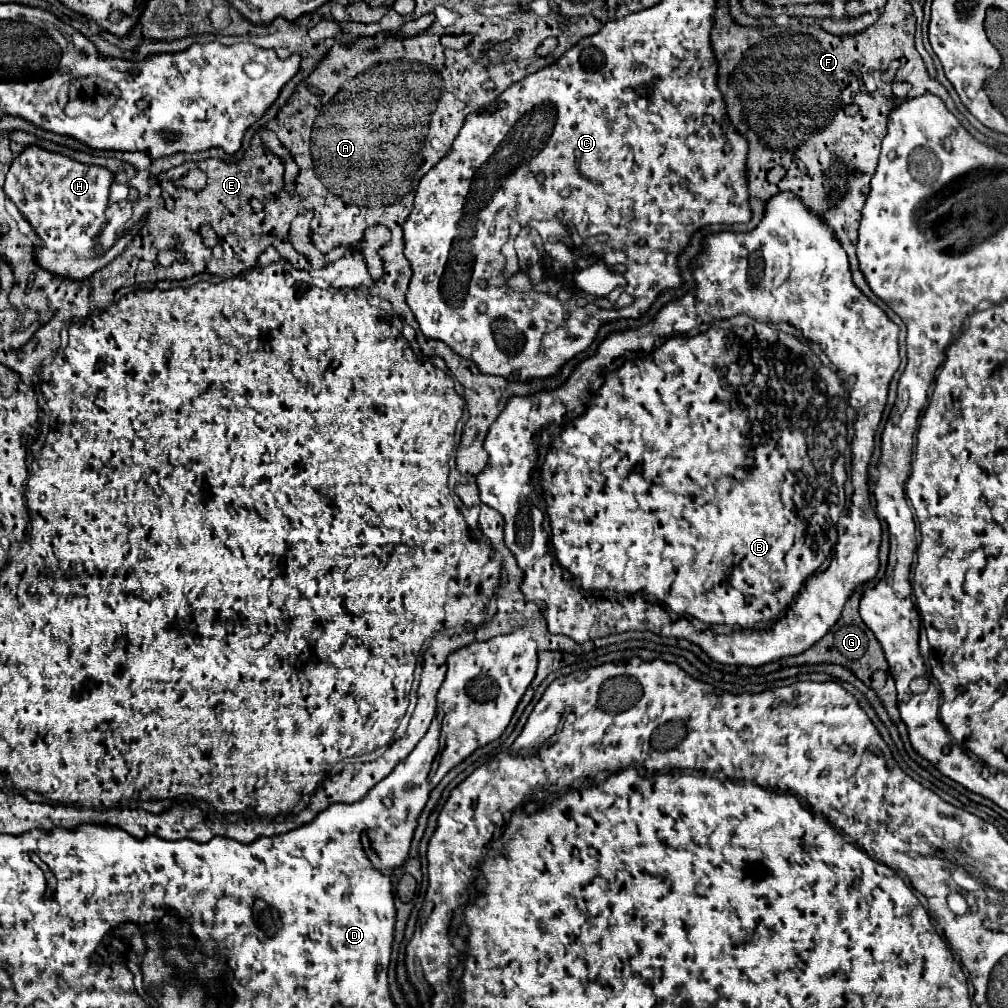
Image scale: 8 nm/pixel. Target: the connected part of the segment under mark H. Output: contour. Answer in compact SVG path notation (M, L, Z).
M27 146L13 162L5 180L5 194L19 208L25 220L39 236L39 246L35 246L35 262L61 278L85 280L99 268L107 266L115 256L119 256L127 244L139 234L147 216L143 216L131 230L127 230L117 244L97 254L97 242L101 230L107 222L105 212L109 208L109 188L115 174L103 166L83 164L59 152L49 152L41 146Z

